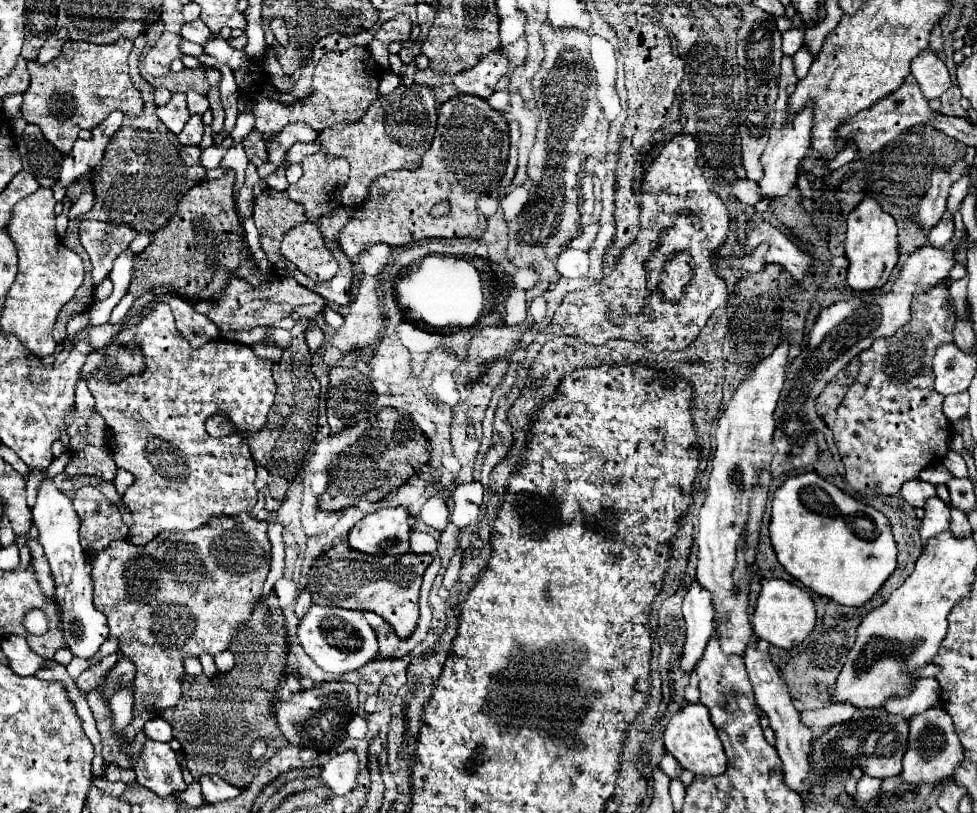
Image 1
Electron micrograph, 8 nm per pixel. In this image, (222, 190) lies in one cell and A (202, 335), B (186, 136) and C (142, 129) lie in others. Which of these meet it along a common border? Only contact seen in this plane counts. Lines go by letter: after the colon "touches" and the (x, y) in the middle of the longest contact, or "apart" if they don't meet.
A: touches (181, 297)
B: apart
C: touches (178, 204)

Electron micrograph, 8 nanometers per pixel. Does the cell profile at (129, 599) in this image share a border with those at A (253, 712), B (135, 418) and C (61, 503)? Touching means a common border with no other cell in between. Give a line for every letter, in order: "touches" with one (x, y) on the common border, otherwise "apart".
A: touches (244, 620)
B: touches (189, 529)
C: touches (93, 601)

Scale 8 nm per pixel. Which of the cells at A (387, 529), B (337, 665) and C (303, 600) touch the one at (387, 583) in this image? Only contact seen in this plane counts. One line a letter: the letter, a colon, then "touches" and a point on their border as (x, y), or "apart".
A: touches (372, 554)
B: touches (337, 606)
C: touches (310, 591)

